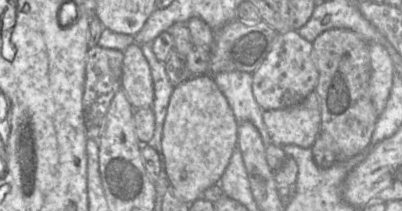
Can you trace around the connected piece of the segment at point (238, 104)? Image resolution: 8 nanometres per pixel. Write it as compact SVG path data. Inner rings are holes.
M243 71L221 72L214 74L213 79L227 99L237 123L251 122L265 147L269 145L271 139L263 123L263 110L257 104L252 92L252 74Z

